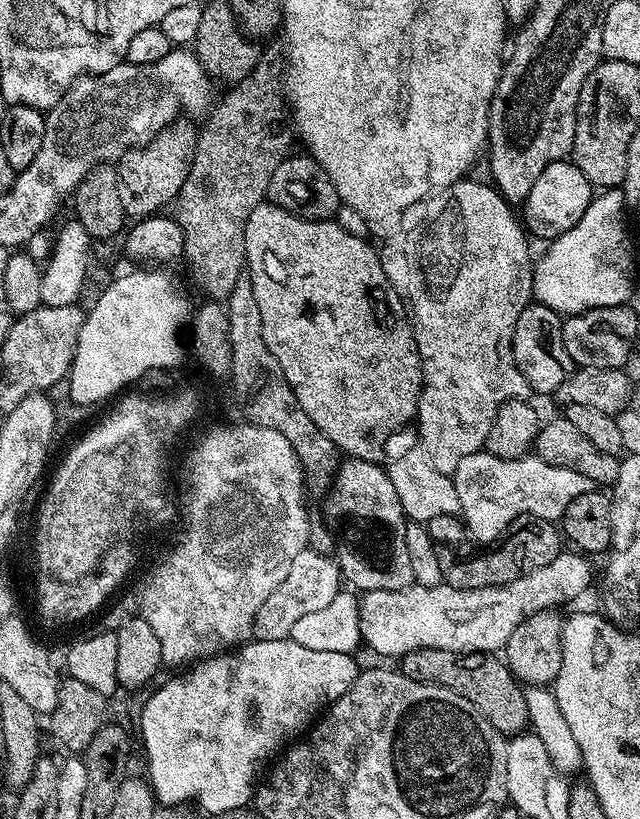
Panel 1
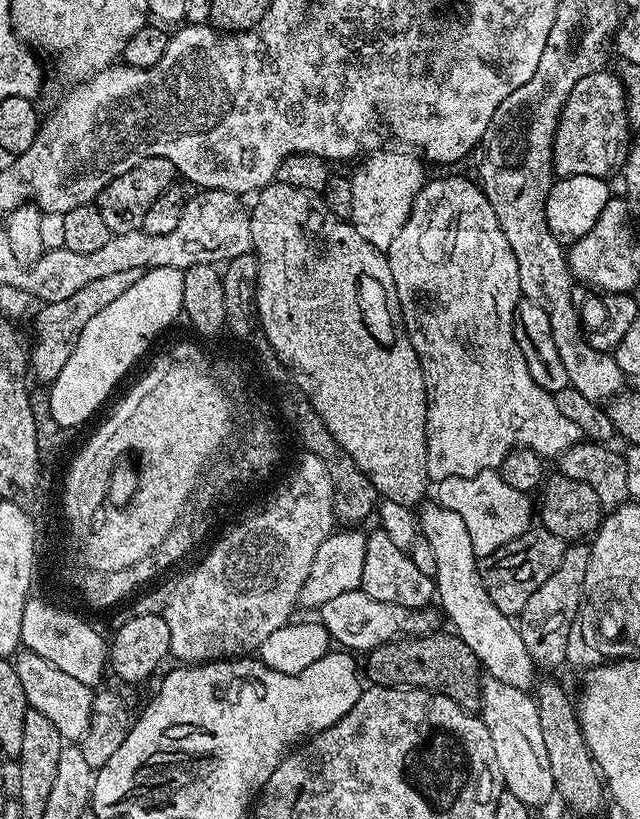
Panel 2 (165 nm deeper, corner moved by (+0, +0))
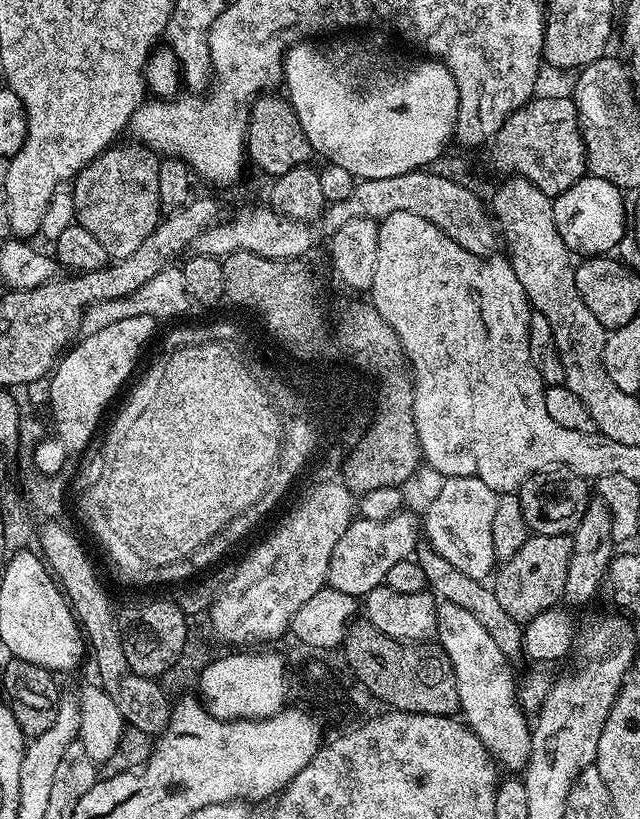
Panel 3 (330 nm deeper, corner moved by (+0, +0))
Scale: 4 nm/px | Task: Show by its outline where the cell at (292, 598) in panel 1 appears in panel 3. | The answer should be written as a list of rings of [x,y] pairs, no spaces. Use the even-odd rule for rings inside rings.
[[[407,510],[394,513],[382,522],[370,522],[363,518],[353,519],[352,525],[338,538],[334,554],[328,563],[327,587],[342,590],[357,598],[367,596],[370,590],[384,584],[386,574],[390,574],[397,562],[409,559],[415,553],[418,543],[418,520]]]

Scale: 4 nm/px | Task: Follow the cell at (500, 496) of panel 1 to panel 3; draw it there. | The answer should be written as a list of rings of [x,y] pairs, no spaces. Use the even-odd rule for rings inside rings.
[[[449,476],[441,484],[444,485],[437,490],[436,497],[433,498],[424,520],[422,516],[423,535],[424,532],[428,535],[425,536],[427,543],[431,544],[438,554],[442,554],[442,558],[446,558],[446,562],[450,562],[450,566],[454,566],[459,572],[470,578],[481,582],[487,581],[487,576],[489,575],[489,579],[493,575],[498,564],[496,543],[494,542],[494,506],[498,494],[476,476]]]

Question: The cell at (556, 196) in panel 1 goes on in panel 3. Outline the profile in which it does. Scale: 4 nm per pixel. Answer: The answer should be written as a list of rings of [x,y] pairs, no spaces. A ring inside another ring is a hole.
[[[585,174],[570,190],[555,197],[552,202],[554,226],[562,234],[568,251],[580,258],[602,256],[611,253],[624,236],[624,196],[610,182],[591,174]]]

